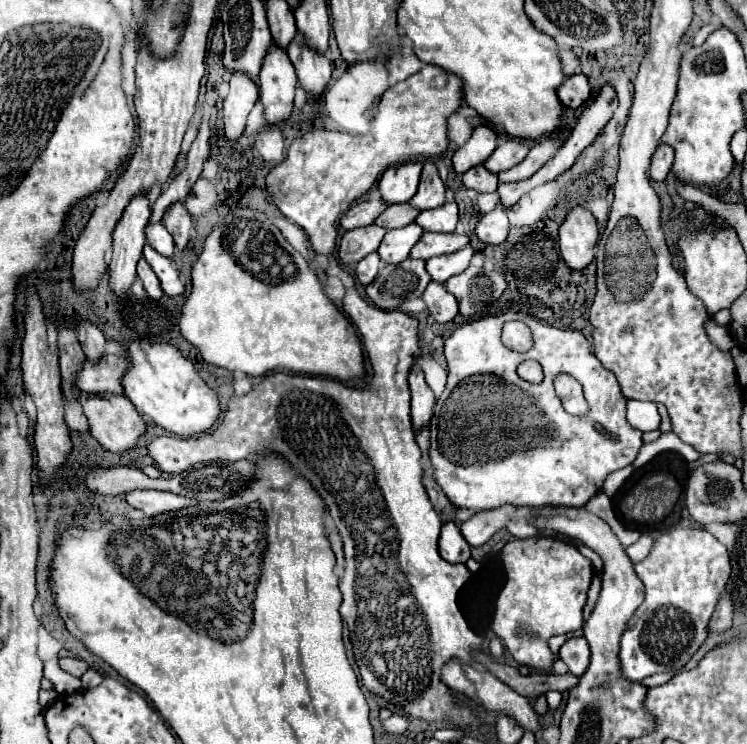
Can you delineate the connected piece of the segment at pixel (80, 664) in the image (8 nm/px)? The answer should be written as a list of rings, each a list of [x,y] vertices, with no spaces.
[[[61,658],[59,664],[61,664],[61,668],[65,672],[69,672],[69,674],[73,674],[77,678],[81,678],[89,670],[89,664],[85,660],[77,660],[77,658]]]

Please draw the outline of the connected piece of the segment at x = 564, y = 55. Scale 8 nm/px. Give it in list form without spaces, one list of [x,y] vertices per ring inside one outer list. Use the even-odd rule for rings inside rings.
[[[561,50],[559,52],[561,56],[561,62],[563,62],[563,70],[567,76],[573,76],[579,72],[579,58],[571,52],[571,50]]]

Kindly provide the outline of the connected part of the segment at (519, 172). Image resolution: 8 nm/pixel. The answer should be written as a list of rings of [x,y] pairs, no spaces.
[[[549,138],[533,144],[529,154],[525,156],[525,160],[521,164],[499,174],[499,182],[519,182],[519,180],[531,178],[547,160],[551,160],[555,156],[557,148],[559,148],[559,142],[549,140]]]

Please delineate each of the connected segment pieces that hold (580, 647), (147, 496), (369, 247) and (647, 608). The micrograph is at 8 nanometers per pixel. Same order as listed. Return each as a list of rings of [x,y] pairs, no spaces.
[[[573,636],[569,638],[561,650],[559,650],[559,658],[567,664],[569,672],[573,676],[581,676],[587,666],[589,666],[589,658],[591,658],[591,652],[589,652],[589,644],[583,636]]]
[[[135,490],[123,496],[133,508],[143,510],[147,516],[157,516],[163,512],[175,512],[181,508],[189,508],[195,506],[197,502],[185,498],[185,496],[177,496],[171,492],[159,492],[159,490]]]
[[[375,224],[345,232],[341,236],[341,242],[337,248],[339,262],[341,264],[355,264],[355,262],[363,260],[367,254],[371,254],[379,248],[385,232],[387,232],[385,228],[379,228]]]
[[[677,528],[655,538],[647,558],[635,564],[635,572],[645,584],[645,600],[627,624],[627,630],[621,638],[619,660],[623,676],[627,680],[641,682],[643,678],[657,672],[679,672],[701,648],[709,634],[709,618],[729,580],[731,566],[727,548],[713,534],[701,528]]]

